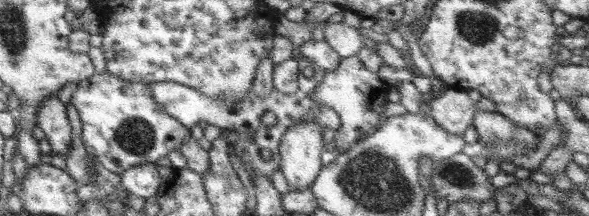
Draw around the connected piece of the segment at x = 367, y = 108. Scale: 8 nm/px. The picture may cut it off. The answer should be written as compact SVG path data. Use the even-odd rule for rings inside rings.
M357 55L341 58L339 65L334 70L326 70L324 78L316 87L315 101L335 110L342 121L342 126L336 130L335 139L331 147L345 151L361 137L371 134L378 128L380 112L388 103L387 92L390 87L378 77L377 73L368 71Z

